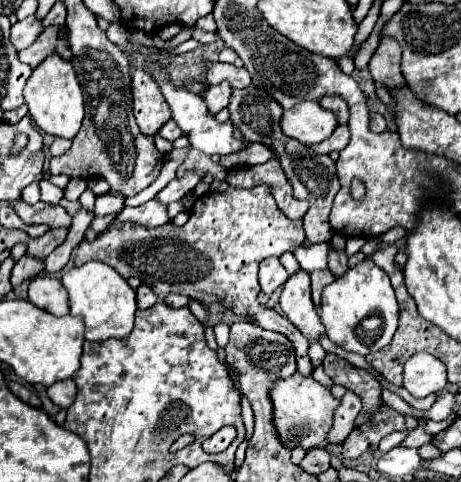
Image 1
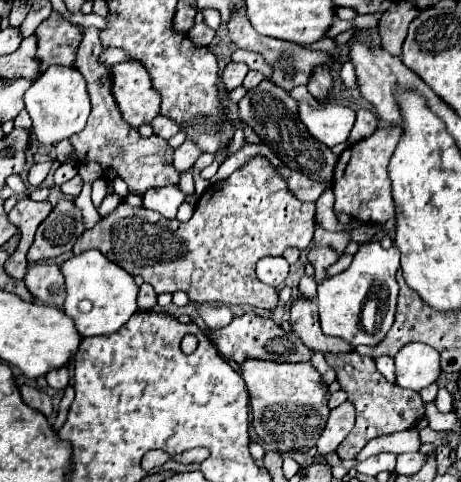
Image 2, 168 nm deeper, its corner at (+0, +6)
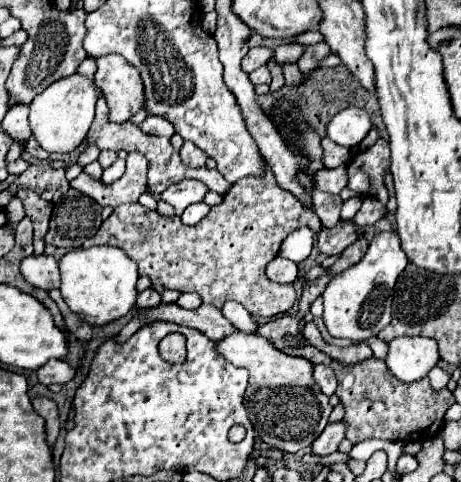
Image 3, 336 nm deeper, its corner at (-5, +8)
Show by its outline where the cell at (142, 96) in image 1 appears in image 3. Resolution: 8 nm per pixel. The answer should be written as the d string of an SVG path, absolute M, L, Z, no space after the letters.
M109 54L97 60L95 86L107 98L111 122L127 122L143 110L143 80L123 56Z

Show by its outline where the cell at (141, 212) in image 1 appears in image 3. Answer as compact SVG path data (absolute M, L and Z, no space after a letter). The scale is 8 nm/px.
M183 180L179 184L171 184L163 194L161 194L161 200L165 200L167 204L171 204L175 208L175 214L181 216L183 210L189 206L189 204L195 204L195 202L201 202L203 196L205 196L207 188L205 184L201 184L199 180Z

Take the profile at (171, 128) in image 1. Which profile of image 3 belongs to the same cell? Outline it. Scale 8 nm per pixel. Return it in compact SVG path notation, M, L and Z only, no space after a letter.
M147 116L145 122L139 126L143 132L147 134L153 134L153 136L165 136L165 138L171 138L175 134L173 126L169 120L161 118L161 116Z

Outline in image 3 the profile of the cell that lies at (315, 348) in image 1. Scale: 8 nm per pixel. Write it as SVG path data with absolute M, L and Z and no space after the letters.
M317 364L313 376L315 376L315 382L319 384L319 388L321 388L323 394L331 396L331 394L335 392L335 388L337 388L337 378L335 378L335 372L333 372L331 368L327 368L325 364Z

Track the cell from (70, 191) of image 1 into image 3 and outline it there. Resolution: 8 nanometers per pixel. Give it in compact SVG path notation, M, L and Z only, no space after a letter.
M141 154L127 156L127 170L111 186L105 186L99 180L93 180L89 174L81 172L71 180L71 188L91 196L101 206L117 206L125 202L137 202L137 198L147 190L147 158Z

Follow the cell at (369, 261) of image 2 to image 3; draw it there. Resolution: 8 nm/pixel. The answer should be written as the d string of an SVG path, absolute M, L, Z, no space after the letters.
M395 232L375 234L369 242L365 256L351 268L333 276L323 292L325 300L323 320L327 332L333 338L347 338L351 342L365 342L367 338L377 336L391 322L391 302L395 282L403 268L407 266L407 262L409 262L407 254L401 250L401 242Z

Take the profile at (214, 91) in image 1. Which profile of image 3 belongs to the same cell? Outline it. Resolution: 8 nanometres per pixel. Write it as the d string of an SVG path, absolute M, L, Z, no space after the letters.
M251 48L251 50L247 52L247 56L243 58L243 70L245 70L247 74L251 74L255 68L267 64L267 60L269 60L271 56L273 56L273 50L269 50L269 48Z

